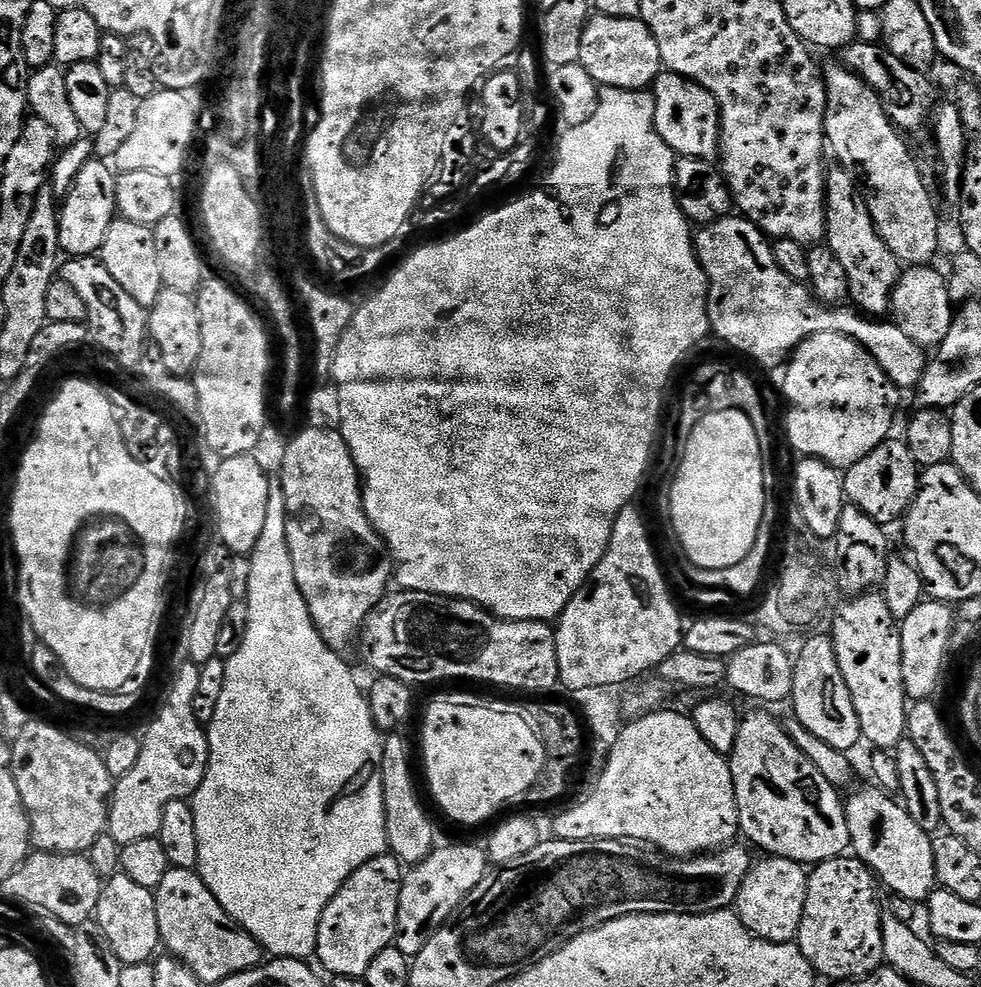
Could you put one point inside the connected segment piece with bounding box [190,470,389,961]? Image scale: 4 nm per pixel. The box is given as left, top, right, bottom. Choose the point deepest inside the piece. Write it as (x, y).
(291, 804)

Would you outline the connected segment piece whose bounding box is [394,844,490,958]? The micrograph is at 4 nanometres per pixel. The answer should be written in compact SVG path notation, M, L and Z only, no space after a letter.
M444 844L433 847L432 852L419 864L413 864L403 873L400 881L400 901L398 902L398 922L394 946L402 950L410 958L414 958L424 949L428 939L452 917L452 912L482 882L482 878L490 871L488 853L476 844Z

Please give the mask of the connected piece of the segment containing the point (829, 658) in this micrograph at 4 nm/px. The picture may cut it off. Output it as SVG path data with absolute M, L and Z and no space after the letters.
M809 635L809 640L801 646L800 653L795 653L794 656L791 711L800 719L802 726L810 730L810 734L822 738L822 742L834 746L834 750L848 754L851 753L851 748L862 740L858 710L854 710L854 698L850 698L846 678L842 678L831 635L811 636Z

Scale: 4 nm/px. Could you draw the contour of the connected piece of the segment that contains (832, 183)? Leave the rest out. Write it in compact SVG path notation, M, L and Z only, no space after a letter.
M843 170L829 171L826 176L828 198L828 227L826 229L826 246L842 262L848 279L848 295L851 303L861 313L872 318L884 318L893 307L893 293L902 275L902 262L882 242L870 218L870 210L866 206L864 196L858 191L857 181Z

